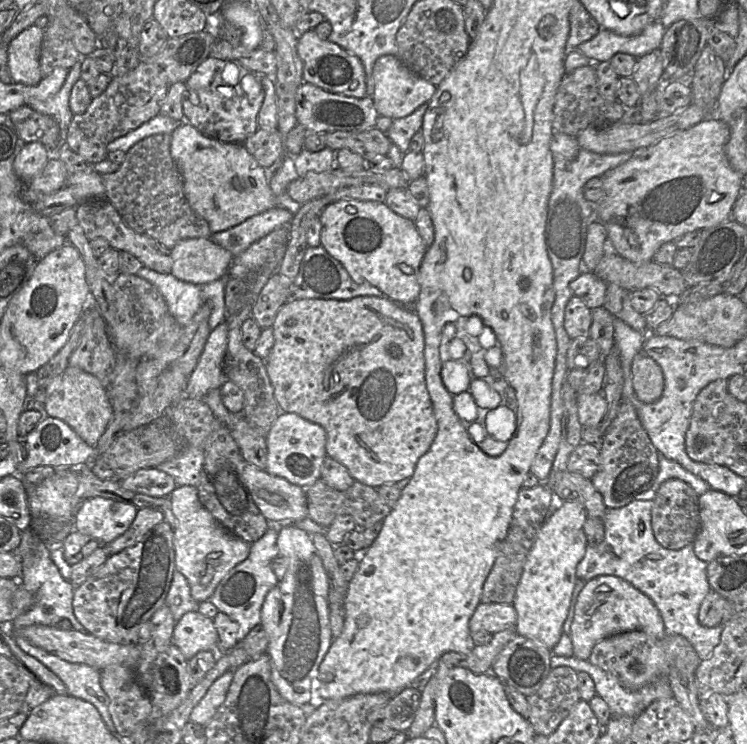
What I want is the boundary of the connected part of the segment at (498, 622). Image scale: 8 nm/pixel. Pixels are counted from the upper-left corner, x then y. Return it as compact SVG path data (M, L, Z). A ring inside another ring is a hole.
M480 603L469 621L471 634L478 631L497 633L515 627L517 613L513 604Z

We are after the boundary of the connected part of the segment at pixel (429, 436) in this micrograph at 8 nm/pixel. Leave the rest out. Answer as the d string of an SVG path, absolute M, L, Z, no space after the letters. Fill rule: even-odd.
M358 296L348 300L296 299L291 298L277 313L272 325L274 345L264 360L266 372L273 387L273 394L281 412L295 413L322 426L327 435L326 455L343 464L354 481L379 488L388 483L397 483L411 478L417 461L430 448L437 434L437 421L425 382L424 333L418 315L401 307L388 298Z

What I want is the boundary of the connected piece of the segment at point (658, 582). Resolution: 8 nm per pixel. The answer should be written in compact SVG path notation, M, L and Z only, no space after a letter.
M635 499L622 508L607 508L605 537L597 545L587 545L576 575L585 582L602 575L613 575L632 584L653 601L663 619L666 634L685 637L702 662L711 657L723 632L723 626L702 626L698 617L700 606L711 590L707 579L708 563L695 555L694 544L669 550L657 542L652 530L653 501Z

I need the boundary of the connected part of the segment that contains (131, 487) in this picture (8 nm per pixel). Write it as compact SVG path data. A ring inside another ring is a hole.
M143 468L120 481L129 491L152 497L169 496L177 487L174 478L157 468Z

